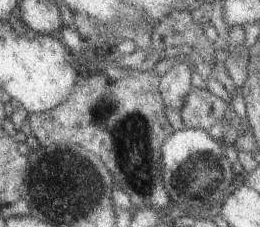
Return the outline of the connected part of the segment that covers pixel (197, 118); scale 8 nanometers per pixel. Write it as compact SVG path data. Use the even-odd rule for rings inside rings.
M190 87L188 95L180 105L180 119L184 127L204 129L208 131L212 125L222 125L224 113L230 105L218 97L214 97L204 87Z

